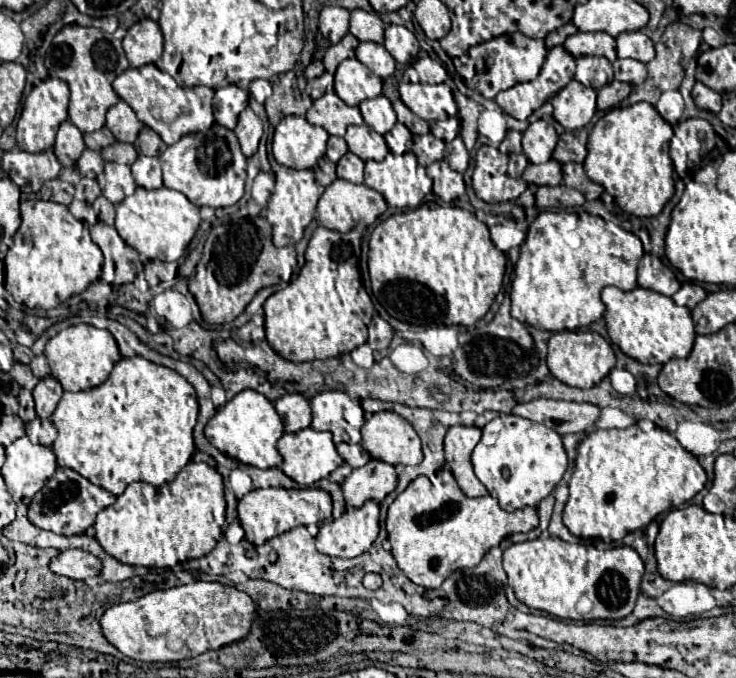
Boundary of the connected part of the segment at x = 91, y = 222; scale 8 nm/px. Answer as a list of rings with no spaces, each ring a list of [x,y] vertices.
[[[72,200],[72,204],[70,204],[68,208],[70,208],[70,212],[72,212],[78,220],[82,220],[89,228],[94,226],[98,221],[97,214],[88,202]]]

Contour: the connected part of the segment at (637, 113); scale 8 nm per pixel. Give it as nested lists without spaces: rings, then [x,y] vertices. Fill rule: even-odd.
[[[648,102],[612,108],[594,124],[588,136],[586,174],[590,180],[602,184],[624,212],[640,218],[658,216],[674,195],[674,164],[668,156],[672,136],[672,126]]]

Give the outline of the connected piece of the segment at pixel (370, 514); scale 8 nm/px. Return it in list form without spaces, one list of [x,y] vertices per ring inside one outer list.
[[[368,500],[362,508],[348,508],[338,520],[324,522],[316,536],[316,550],[326,556],[354,558],[370,550],[378,530],[378,504]]]

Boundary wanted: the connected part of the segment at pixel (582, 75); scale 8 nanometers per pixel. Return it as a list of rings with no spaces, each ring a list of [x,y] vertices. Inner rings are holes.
[[[582,56],[576,60],[576,76],[578,82],[600,90],[604,84],[612,82],[612,64],[604,56]]]

